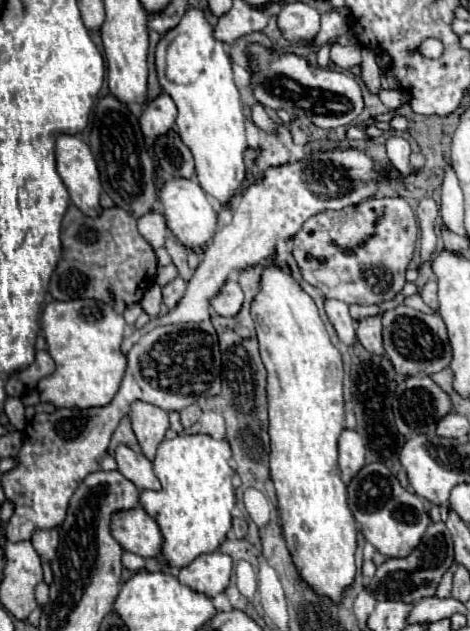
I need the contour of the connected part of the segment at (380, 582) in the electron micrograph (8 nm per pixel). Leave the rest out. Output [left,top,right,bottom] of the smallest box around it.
[368,522,454,602]

